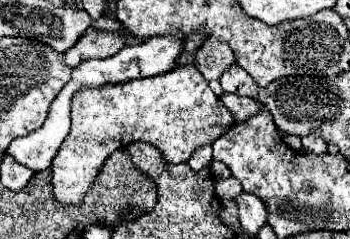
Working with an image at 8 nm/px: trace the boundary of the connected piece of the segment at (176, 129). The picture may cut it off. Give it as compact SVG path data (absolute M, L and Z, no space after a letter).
M179 64L165 74L131 80L125 84L103 86L103 88L83 88L73 96L71 132L65 138L63 146L59 148L59 152L51 164L53 194L55 194L57 202L61 202L61 204L79 206L83 202L87 190L93 186L101 166L115 150L125 148L127 144L137 142L137 140L151 142L151 146L161 150L165 162L181 164L191 158L191 154L193 154L193 150L197 150L197 146L213 144L217 138L221 138L221 134L227 134L233 124L235 124L233 112L223 106L223 102L213 94L213 90L207 86L207 80L193 64Z

